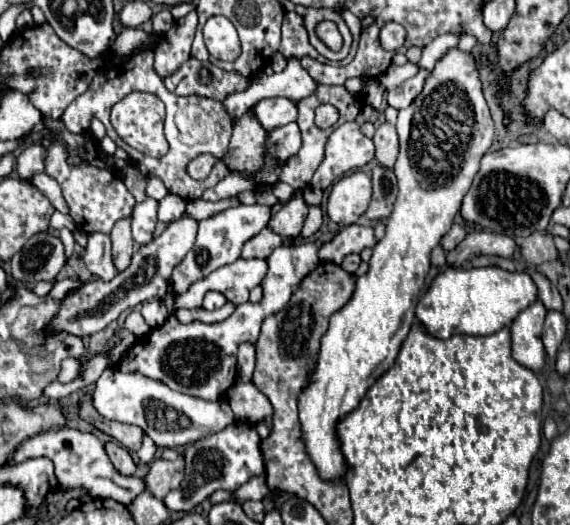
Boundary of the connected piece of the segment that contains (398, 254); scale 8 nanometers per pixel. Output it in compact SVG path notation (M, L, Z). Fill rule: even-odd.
M455 47L449 49L441 61L437 61L431 77L425 81L421 95L407 109L399 111L397 135L401 151L393 171L399 179L399 193L393 213L387 219L387 233L373 247L369 271L357 279L353 297L329 319L329 329L321 337L317 365L309 377L311 381L307 387L303 387L299 395L299 421L305 451L313 461L319 477L325 481L339 481L347 473L347 461L337 437L337 423L339 419L355 411L355 407L359 407L367 389L393 365L399 347L415 321L415 303L431 265L431 251L451 229L453 219L459 213L463 195L469 191L473 175L479 169L479 161L491 147L493 121L481 93L479 69L469 53L463 53Z

